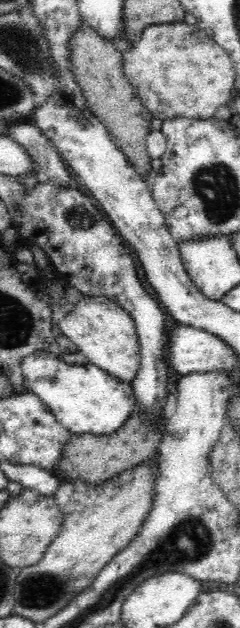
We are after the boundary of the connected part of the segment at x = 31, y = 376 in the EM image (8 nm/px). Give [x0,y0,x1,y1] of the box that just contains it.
[21,353,136,434]

